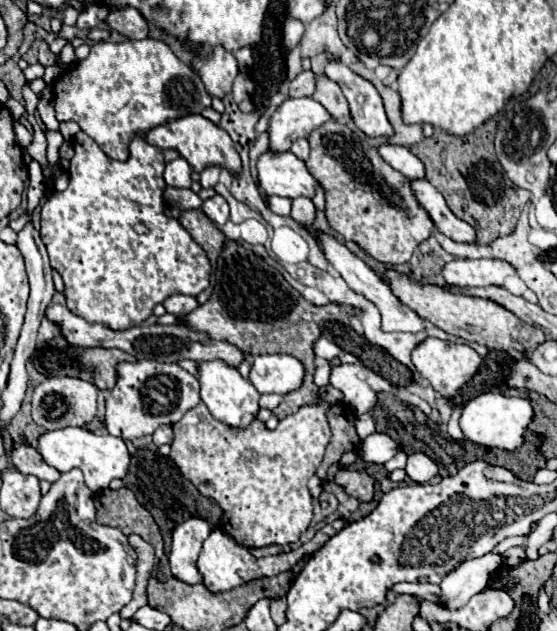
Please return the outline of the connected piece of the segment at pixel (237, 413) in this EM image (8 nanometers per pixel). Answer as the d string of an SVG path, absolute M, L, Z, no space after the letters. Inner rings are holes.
M212 360L212 362L198 362L198 380L200 380L200 396L202 402L208 406L212 416L230 426L248 426L258 414L258 390L240 376L234 366L226 362Z

